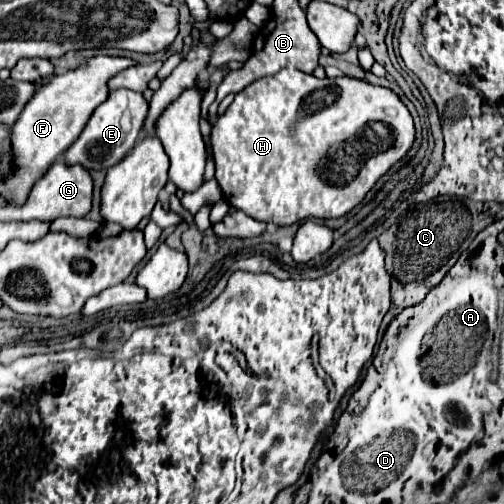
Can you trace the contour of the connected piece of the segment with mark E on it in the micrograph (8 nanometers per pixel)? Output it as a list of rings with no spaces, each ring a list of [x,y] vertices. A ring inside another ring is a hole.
[[[115,89],[109,93],[109,99],[93,111],[89,123],[85,125],[85,131],[79,135],[79,139],[69,147],[65,153],[65,163],[69,165],[83,165],[85,169],[109,169],[115,163],[119,163],[133,147],[141,133],[143,121],[147,117],[147,99],[143,93],[131,91],[131,89]]]

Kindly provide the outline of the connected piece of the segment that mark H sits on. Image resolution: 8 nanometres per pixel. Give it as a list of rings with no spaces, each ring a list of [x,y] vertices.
[[[289,67],[265,75],[239,91],[211,129],[215,177],[221,183],[225,201],[257,221],[281,227],[303,219],[347,215],[365,199],[375,183],[409,153],[413,143],[413,117],[391,89],[347,75],[317,79],[311,73],[301,73]]]

